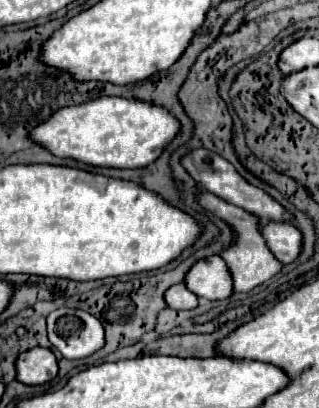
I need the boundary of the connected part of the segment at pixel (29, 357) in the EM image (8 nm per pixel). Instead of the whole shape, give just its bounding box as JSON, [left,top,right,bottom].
[16,348,58,384]

